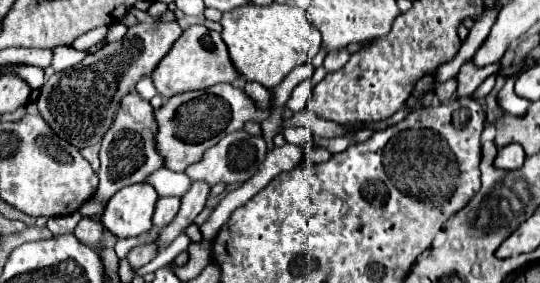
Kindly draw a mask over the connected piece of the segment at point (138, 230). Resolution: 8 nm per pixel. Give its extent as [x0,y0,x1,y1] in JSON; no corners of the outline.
[101,184,157,238]

